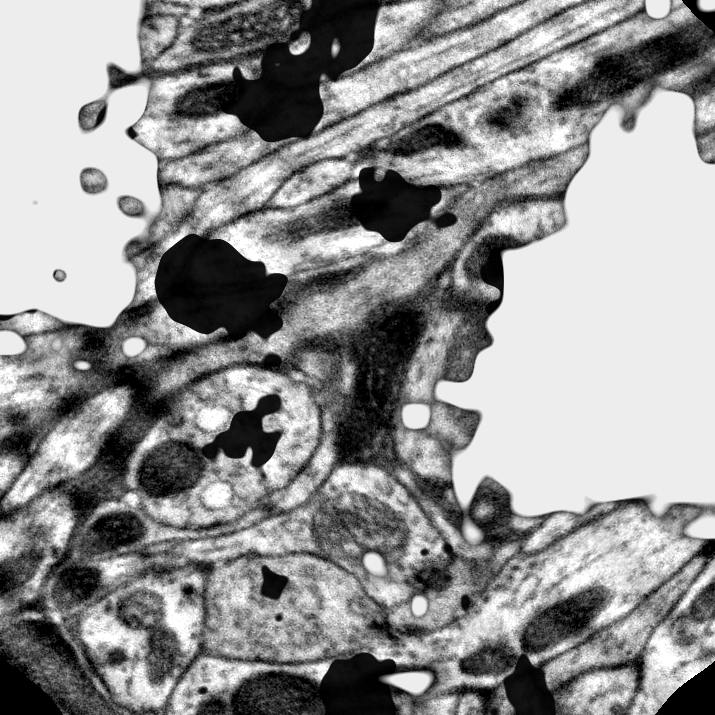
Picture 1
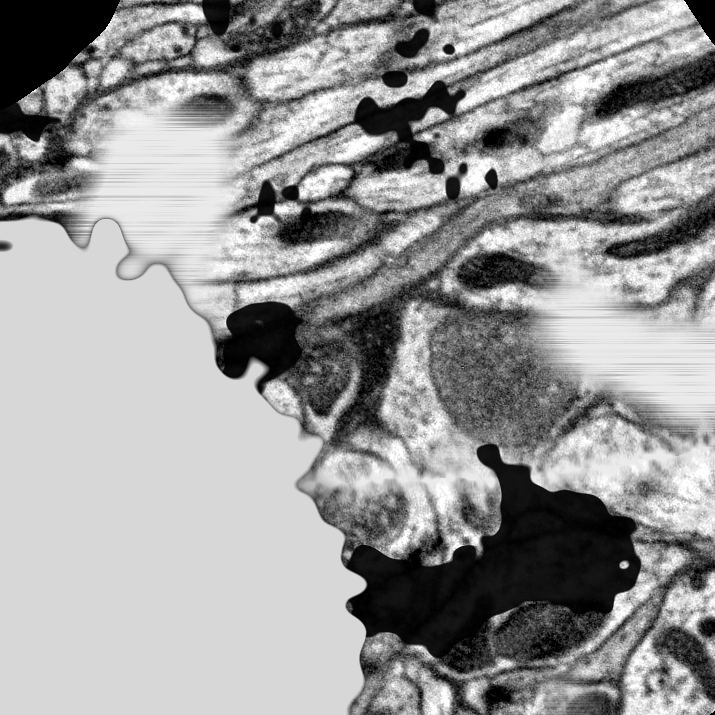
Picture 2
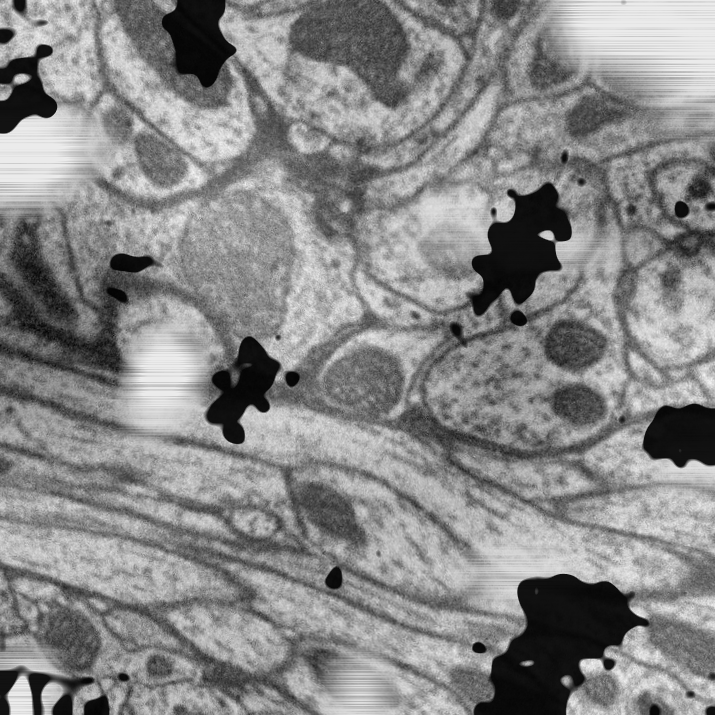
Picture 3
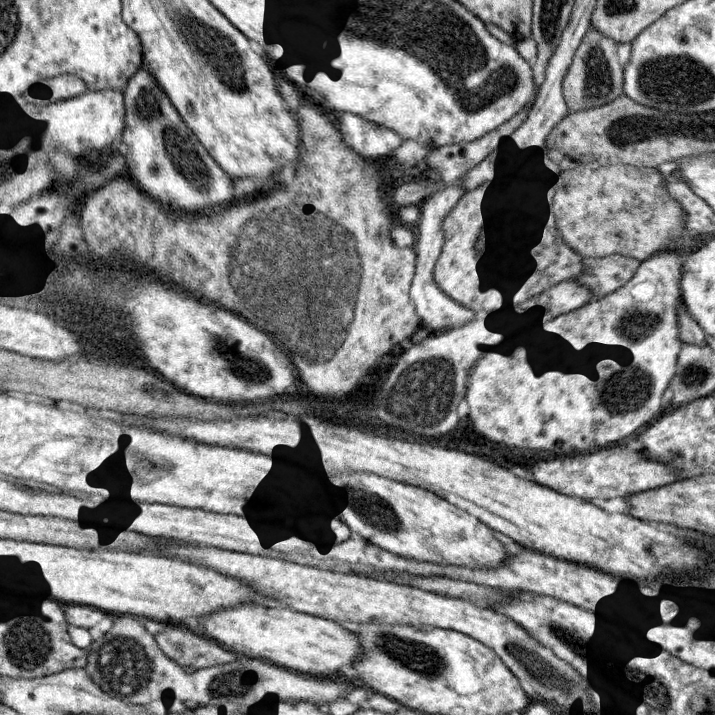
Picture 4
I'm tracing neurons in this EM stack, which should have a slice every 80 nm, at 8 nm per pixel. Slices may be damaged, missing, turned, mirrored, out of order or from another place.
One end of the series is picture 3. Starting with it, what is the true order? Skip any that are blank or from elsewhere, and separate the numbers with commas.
3, 4, 2, 1

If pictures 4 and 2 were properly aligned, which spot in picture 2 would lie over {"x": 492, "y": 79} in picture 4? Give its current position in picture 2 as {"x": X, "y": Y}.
{"x": 488, "y": 633}

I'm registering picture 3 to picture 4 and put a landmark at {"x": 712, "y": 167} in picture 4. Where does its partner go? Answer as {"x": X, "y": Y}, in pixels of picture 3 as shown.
{"x": 669, "y": 164}

